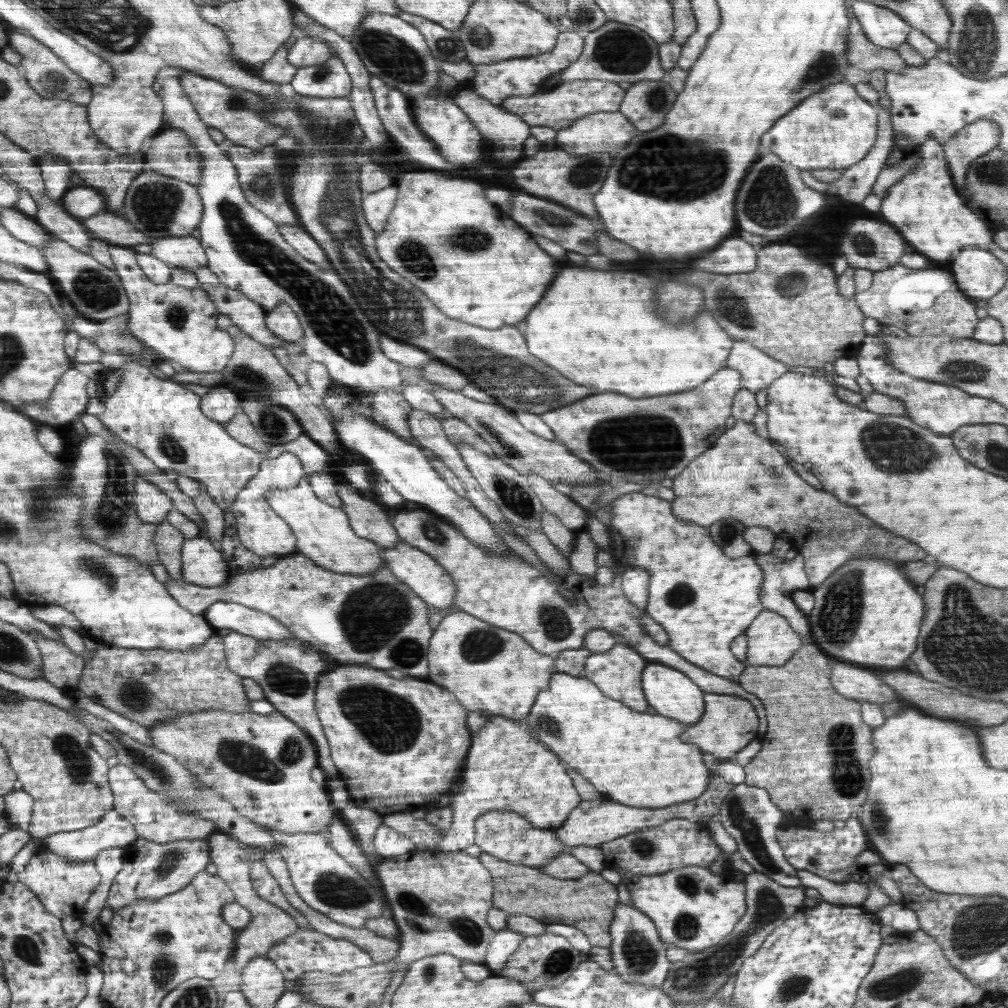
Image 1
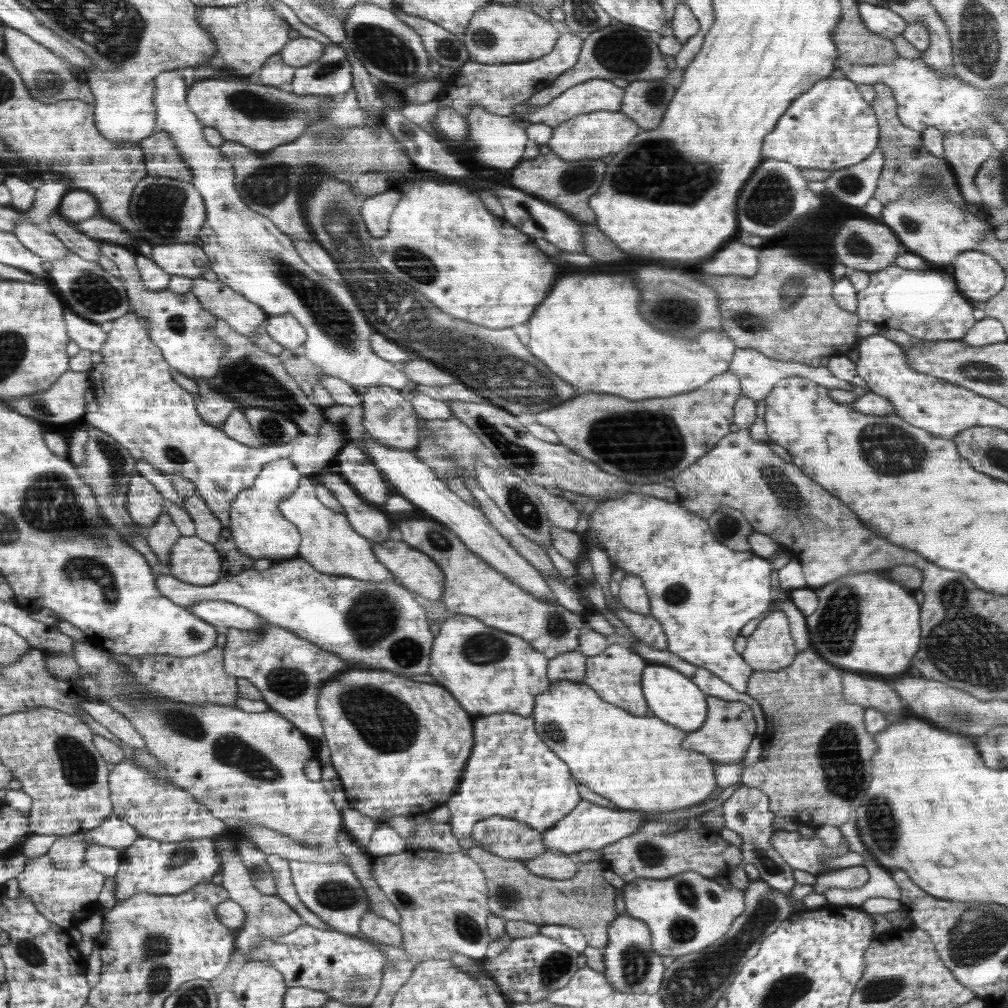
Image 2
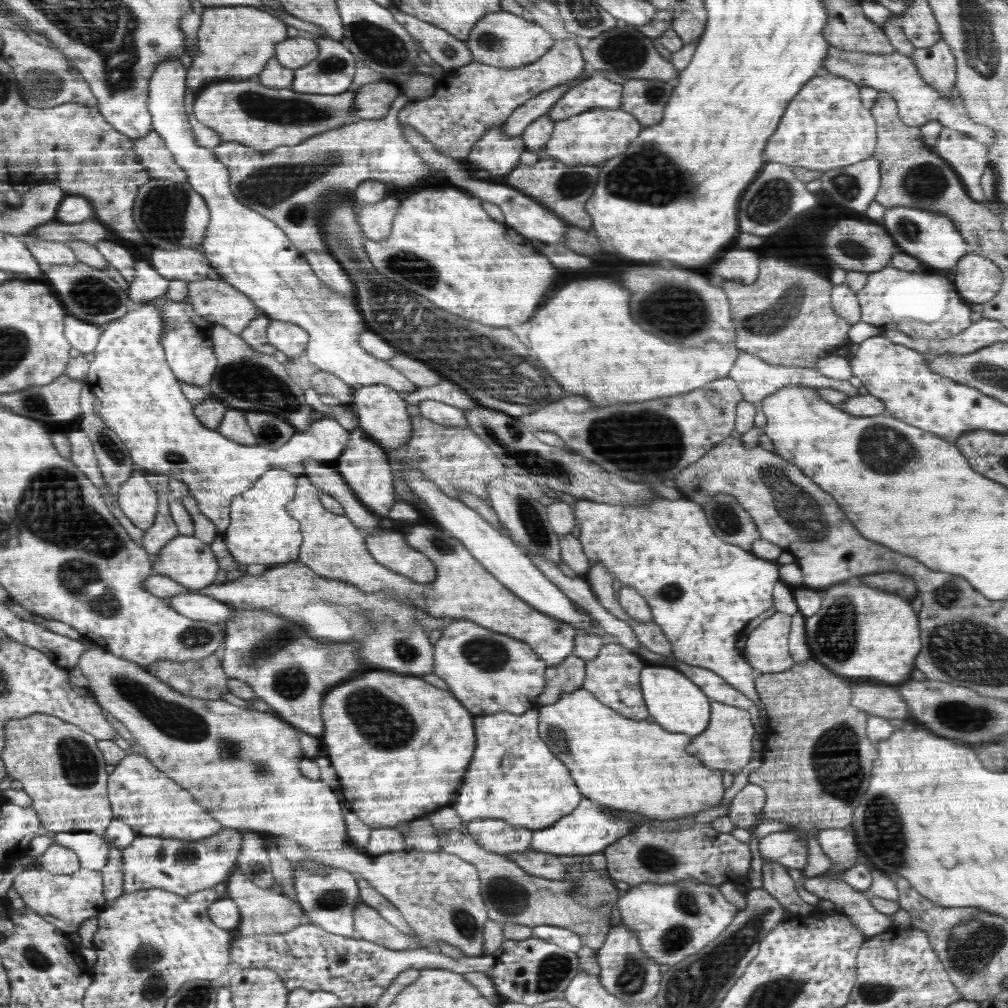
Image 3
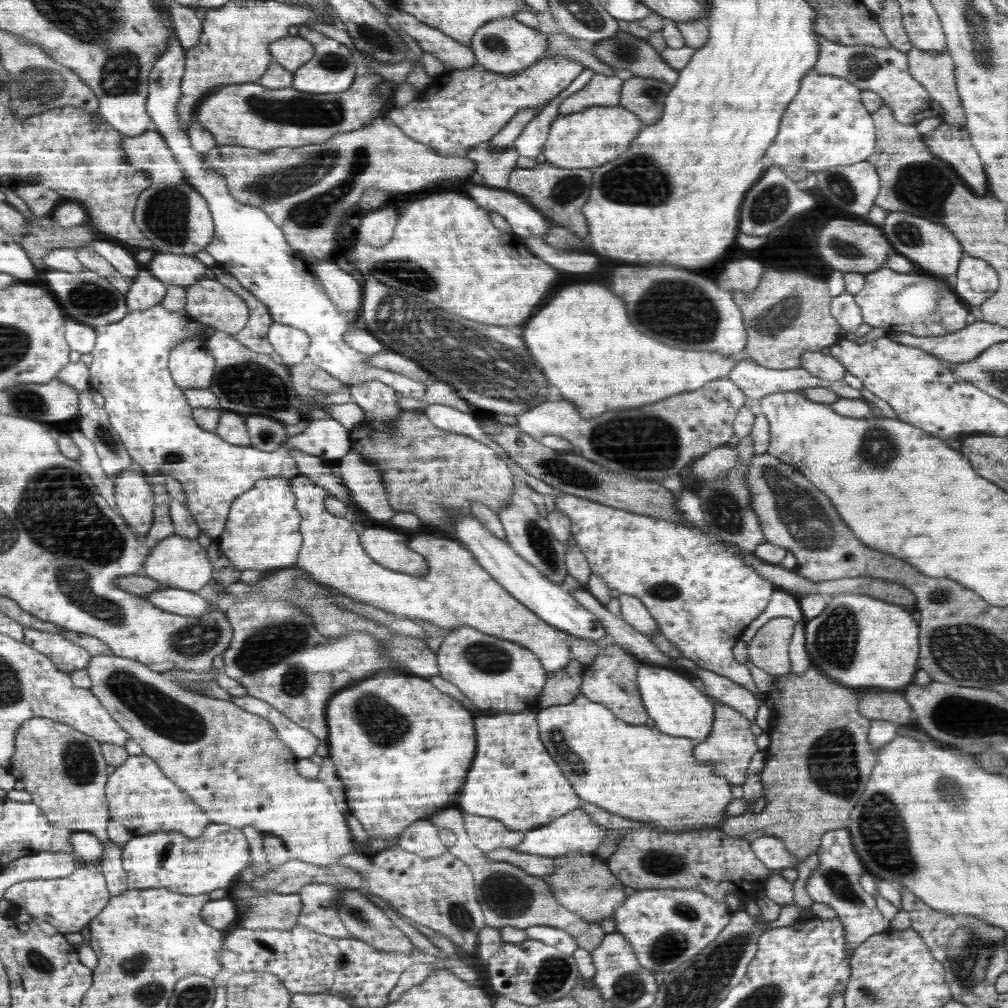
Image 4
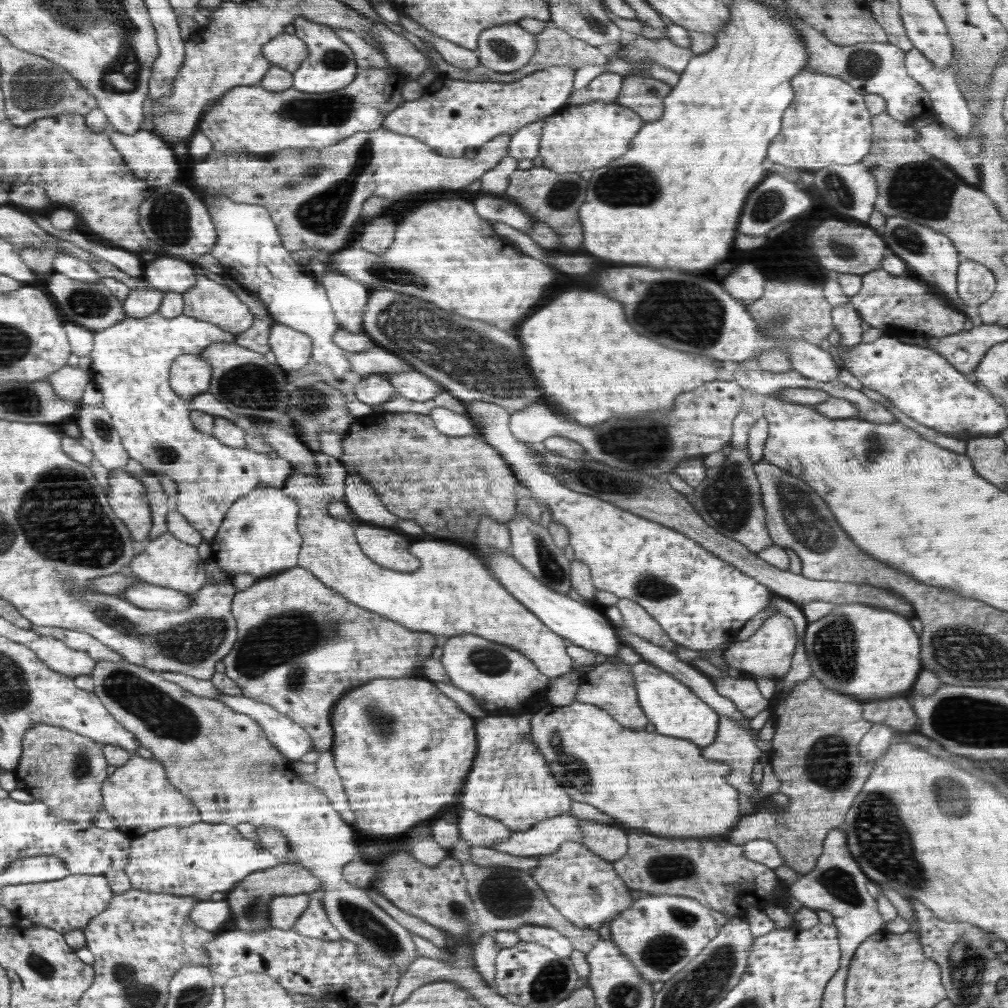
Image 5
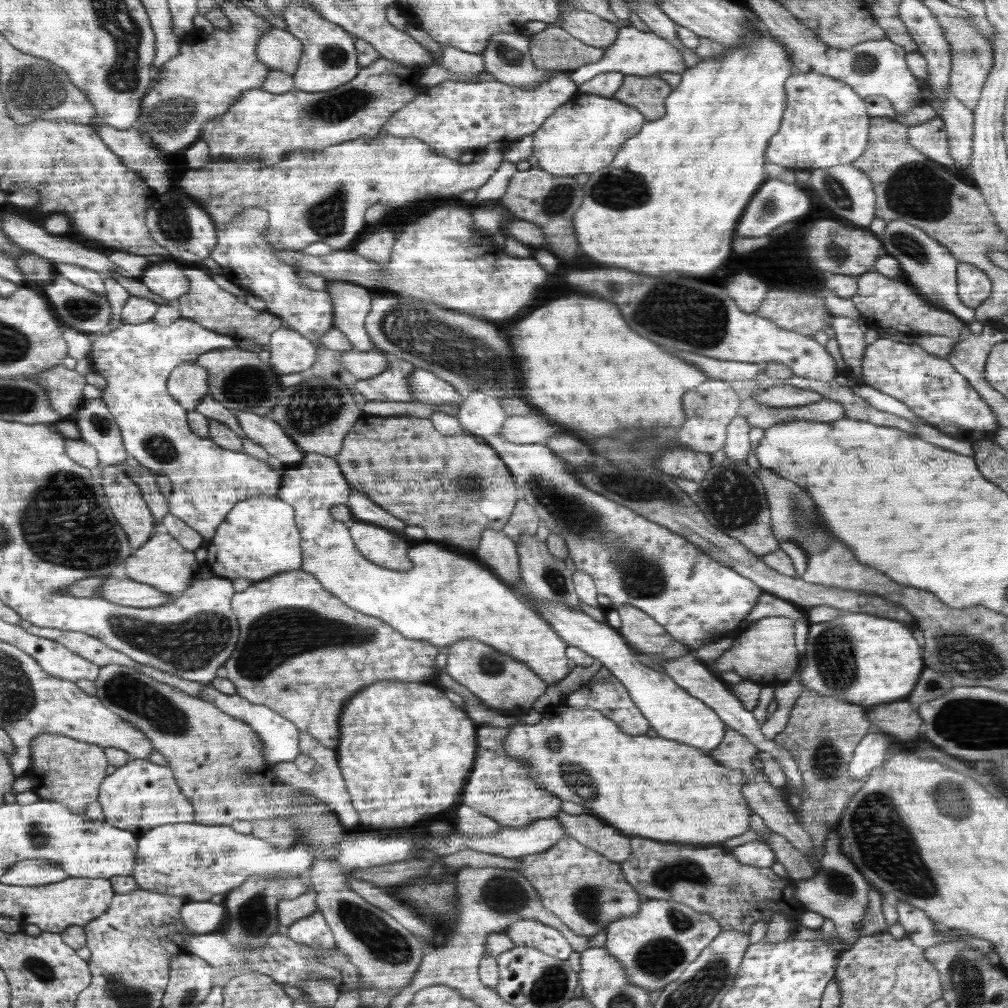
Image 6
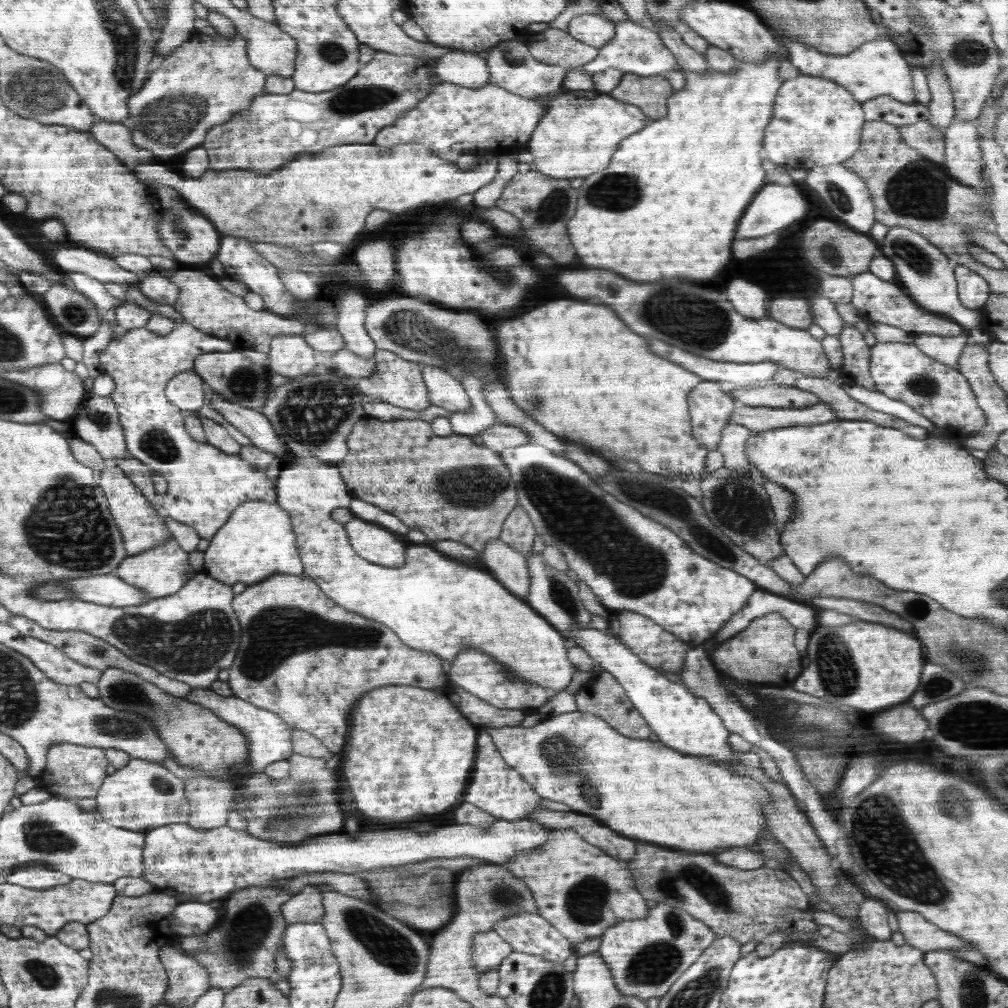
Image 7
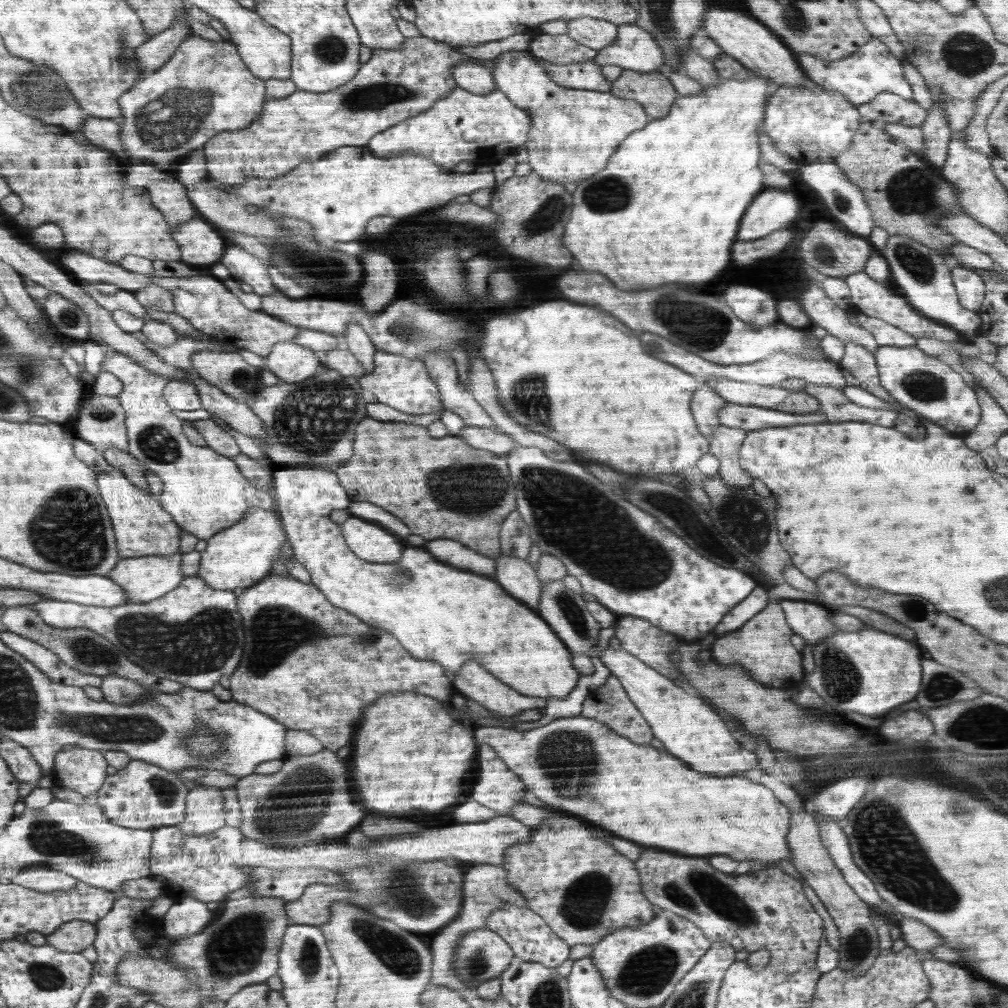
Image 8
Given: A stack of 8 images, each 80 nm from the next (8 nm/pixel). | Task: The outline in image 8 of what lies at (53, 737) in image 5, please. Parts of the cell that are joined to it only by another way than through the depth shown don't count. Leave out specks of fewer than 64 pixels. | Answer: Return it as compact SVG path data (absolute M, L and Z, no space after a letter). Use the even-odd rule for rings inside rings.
M67 746L55 756L57 785L70 788L82 796L96 794L106 780L106 752Z

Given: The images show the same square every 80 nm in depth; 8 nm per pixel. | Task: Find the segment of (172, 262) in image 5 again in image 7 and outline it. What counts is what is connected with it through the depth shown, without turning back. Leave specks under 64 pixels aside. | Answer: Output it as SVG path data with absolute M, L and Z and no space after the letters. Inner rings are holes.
M152 270L142 275L142 283L139 287L149 302L176 306L180 287L169 279L168 274Z

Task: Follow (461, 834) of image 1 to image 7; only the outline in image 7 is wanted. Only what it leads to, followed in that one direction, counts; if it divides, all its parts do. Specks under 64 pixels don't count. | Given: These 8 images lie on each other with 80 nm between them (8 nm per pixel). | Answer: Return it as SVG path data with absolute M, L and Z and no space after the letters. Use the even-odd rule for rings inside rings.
M480 731L479 752L473 774L472 782L468 785L468 794L464 796L464 800L485 810L495 819L518 822L531 816L533 810L540 808L538 803L543 798L532 790L531 783L525 780L519 771L508 766L489 732Z

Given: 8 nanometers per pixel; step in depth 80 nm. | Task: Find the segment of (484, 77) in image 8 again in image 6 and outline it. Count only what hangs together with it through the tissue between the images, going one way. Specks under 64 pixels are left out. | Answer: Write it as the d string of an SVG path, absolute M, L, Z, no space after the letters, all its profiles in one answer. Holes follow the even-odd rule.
M444 45L442 58L422 69L418 82L427 89L447 80L470 81L484 70L486 66L481 53L471 53Z

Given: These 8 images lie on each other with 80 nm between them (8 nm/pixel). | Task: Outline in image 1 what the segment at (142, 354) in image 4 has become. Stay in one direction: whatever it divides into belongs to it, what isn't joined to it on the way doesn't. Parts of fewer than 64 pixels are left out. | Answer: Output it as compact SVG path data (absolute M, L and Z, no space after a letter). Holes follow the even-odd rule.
M129 362L124 367L126 374L124 380L119 382L118 387L111 397L104 398L105 410L97 417L100 423L113 432L113 435L119 436L131 447L137 448L146 458L150 459L158 468L162 470L173 470L178 475L186 475L188 478L197 480L204 492L219 505L224 513L229 516L230 506L235 501L238 494L246 488L248 482L252 481L255 474L259 472L262 462L268 459L286 455L286 452L296 454L296 457L303 463L303 469L306 475L316 473L320 469L328 469L328 449L309 435L302 434L296 440L281 444L271 445L268 452L256 451L239 440L232 438L227 433L226 426L223 423L213 421L203 412L200 412L201 400L190 392L188 388L182 388L180 384L172 380L162 380L150 374L150 369L137 362Z

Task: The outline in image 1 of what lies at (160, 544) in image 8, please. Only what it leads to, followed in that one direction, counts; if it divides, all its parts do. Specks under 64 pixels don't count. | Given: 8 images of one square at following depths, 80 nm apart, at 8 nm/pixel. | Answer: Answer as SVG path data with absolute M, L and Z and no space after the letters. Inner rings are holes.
M138 476L135 480L135 509L139 517L147 523L158 524L172 510L171 498L164 494L155 483L150 484L147 479Z

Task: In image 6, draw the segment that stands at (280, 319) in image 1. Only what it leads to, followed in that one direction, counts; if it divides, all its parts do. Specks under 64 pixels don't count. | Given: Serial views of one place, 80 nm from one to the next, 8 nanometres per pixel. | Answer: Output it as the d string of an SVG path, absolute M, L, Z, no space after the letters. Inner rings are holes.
M279 328L271 334L268 350L271 352L272 366L280 374L303 372L314 364L316 348L312 346L311 339L298 331Z

